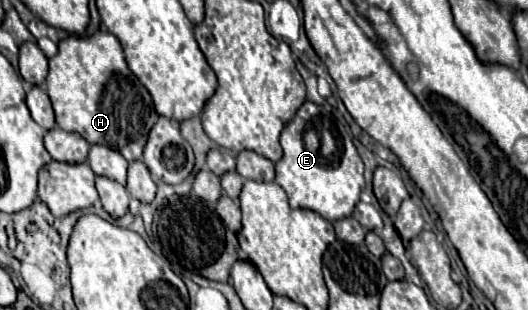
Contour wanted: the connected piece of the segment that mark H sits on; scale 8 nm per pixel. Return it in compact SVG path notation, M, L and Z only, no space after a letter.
M98 30L86 38L72 34L58 42L58 52L56 56L48 58L48 62L50 68L46 76L46 90L56 114L56 124L66 132L78 132L90 144L104 144L112 150L118 150L128 162L140 160L148 132L158 120L158 112L154 108L150 92L130 72L118 38L106 30Z

